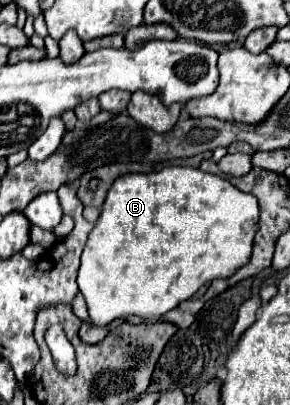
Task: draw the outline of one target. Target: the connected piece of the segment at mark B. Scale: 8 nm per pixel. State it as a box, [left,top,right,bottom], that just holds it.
[78,166,258,326]

